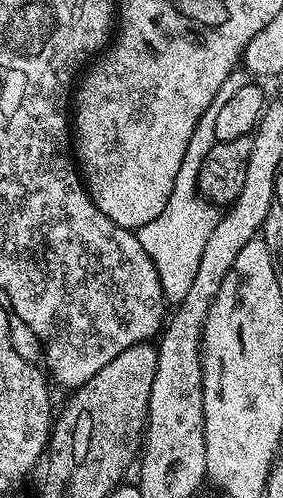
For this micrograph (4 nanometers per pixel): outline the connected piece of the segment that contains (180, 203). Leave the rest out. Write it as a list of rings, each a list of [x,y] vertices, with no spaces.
[[[189,156],[189,164],[185,164],[185,168],[179,166],[181,180],[175,178],[175,186],[171,190],[171,198],[167,198],[163,214],[159,214],[155,222],[147,222],[147,226],[136,229],[143,250],[147,250],[157,267],[165,299],[173,306],[187,298],[187,290],[191,290],[191,282],[199,270],[199,258],[203,258],[203,246],[207,246],[207,238],[211,238],[211,230],[215,230],[219,219],[218,209],[199,195],[198,172],[200,169],[193,164],[193,156]]]

